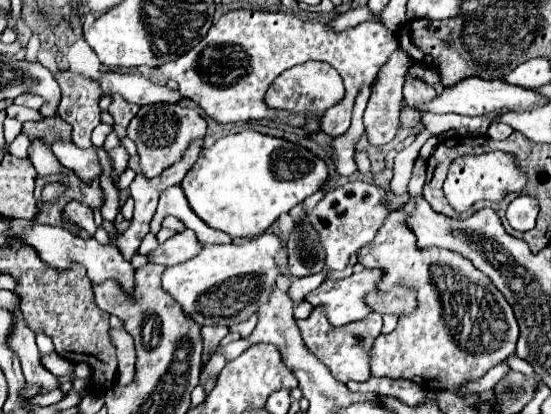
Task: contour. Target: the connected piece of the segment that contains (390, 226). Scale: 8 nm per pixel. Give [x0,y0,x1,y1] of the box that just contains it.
[358,159,518,395]

